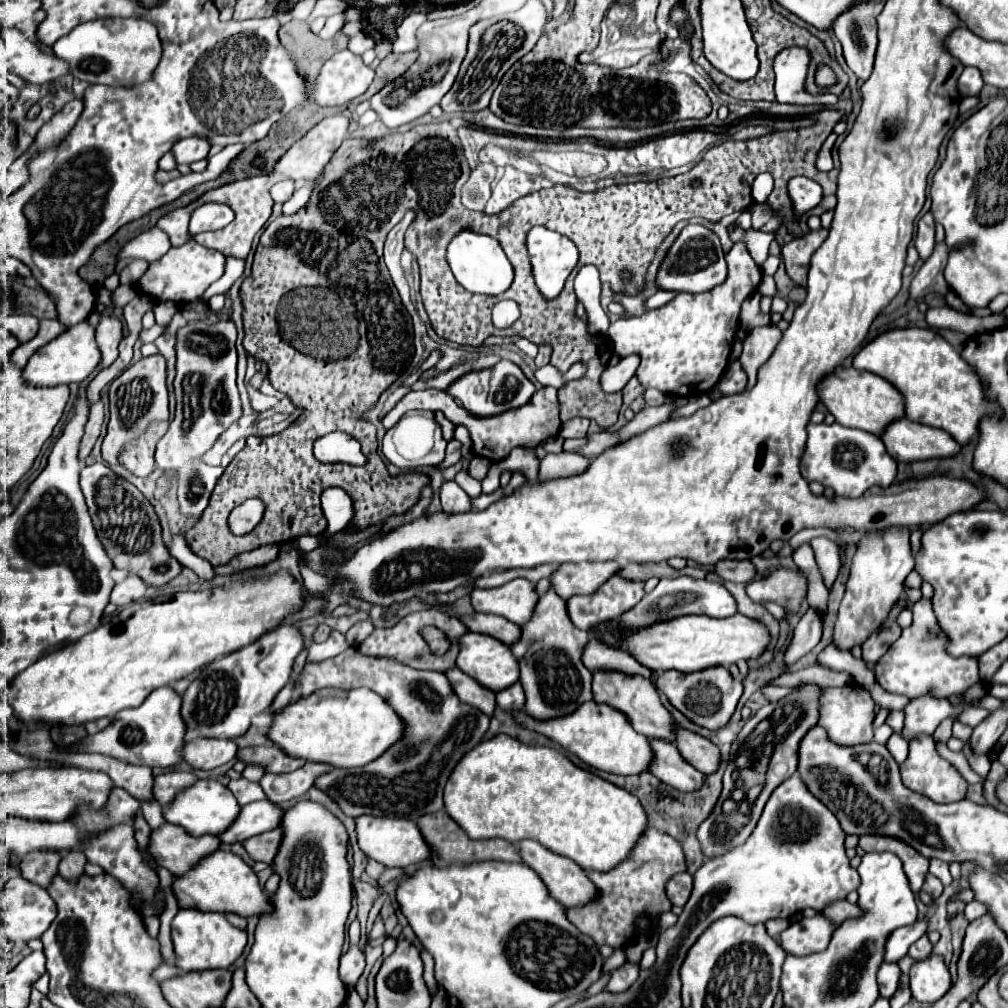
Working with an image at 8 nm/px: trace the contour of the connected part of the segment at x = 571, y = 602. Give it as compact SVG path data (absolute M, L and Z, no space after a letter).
M614 575L596 593L566 599L568 617L578 629L590 629L596 623L618 619L644 597L642 587L642 583L626 583L626 579Z

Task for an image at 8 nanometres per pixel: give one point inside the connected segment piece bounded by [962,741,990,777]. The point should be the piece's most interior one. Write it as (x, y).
(980, 763)

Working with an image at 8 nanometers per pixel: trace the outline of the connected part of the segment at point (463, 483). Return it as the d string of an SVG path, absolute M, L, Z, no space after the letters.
M460 471L458 475L456 475L456 479L454 479L470 497L478 497L480 493L482 493L482 489L480 489L480 481L478 479L474 479L474 477L470 477L466 471Z

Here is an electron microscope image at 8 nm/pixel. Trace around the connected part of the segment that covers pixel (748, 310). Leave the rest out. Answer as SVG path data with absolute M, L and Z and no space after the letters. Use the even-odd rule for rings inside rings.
M756 291L756 295L750 295L750 299L742 305L742 313L740 313L740 325L742 329L750 331L756 327L764 327L770 325L770 315L760 311L760 293Z

